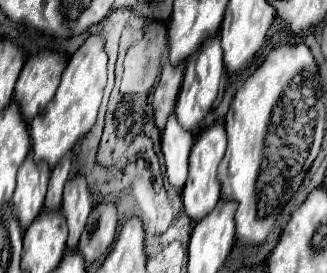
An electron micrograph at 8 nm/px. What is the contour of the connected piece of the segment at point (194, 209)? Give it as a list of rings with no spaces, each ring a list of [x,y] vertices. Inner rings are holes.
[[[214,123],[212,127],[204,129],[198,137],[196,143],[190,151],[190,173],[188,173],[188,181],[182,189],[182,203],[184,203],[184,211],[188,213],[188,217],[192,217],[192,221],[202,219],[206,213],[210,213],[214,209],[214,205],[220,199],[220,181],[216,177],[216,169],[224,157],[226,151],[226,131],[222,123]]]

